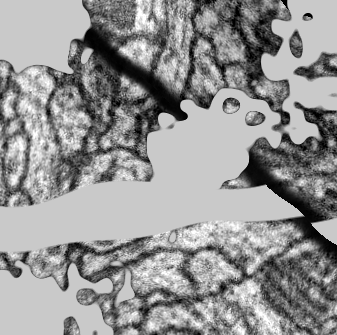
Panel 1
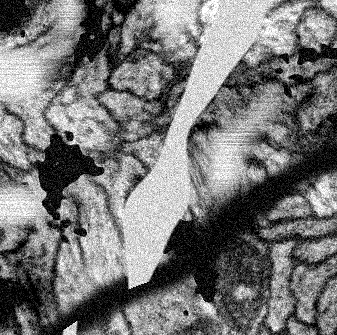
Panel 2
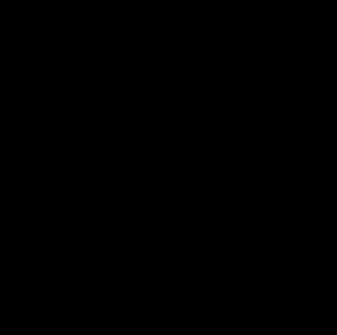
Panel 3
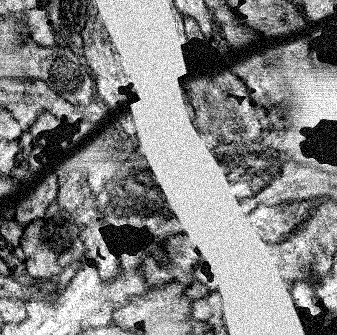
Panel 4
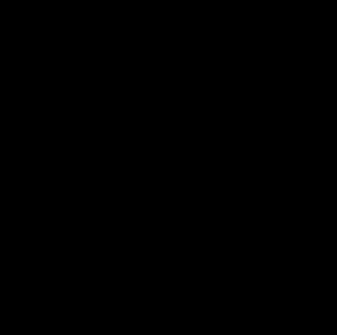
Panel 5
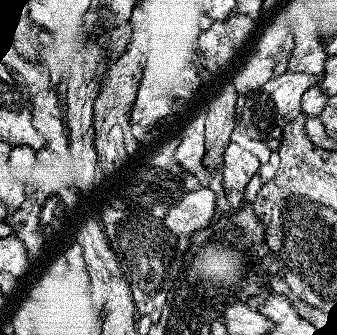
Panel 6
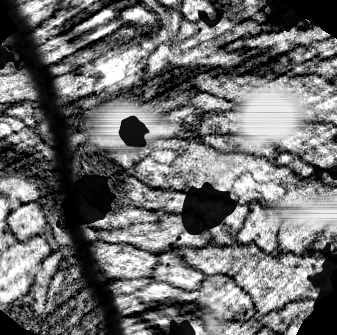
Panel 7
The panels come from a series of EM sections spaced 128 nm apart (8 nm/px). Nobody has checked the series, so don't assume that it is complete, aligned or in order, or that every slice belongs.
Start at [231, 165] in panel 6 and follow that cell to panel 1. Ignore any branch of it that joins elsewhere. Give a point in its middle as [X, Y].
[72, 117]

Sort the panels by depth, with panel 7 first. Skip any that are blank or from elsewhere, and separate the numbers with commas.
7, 6, 4, 2, 1

